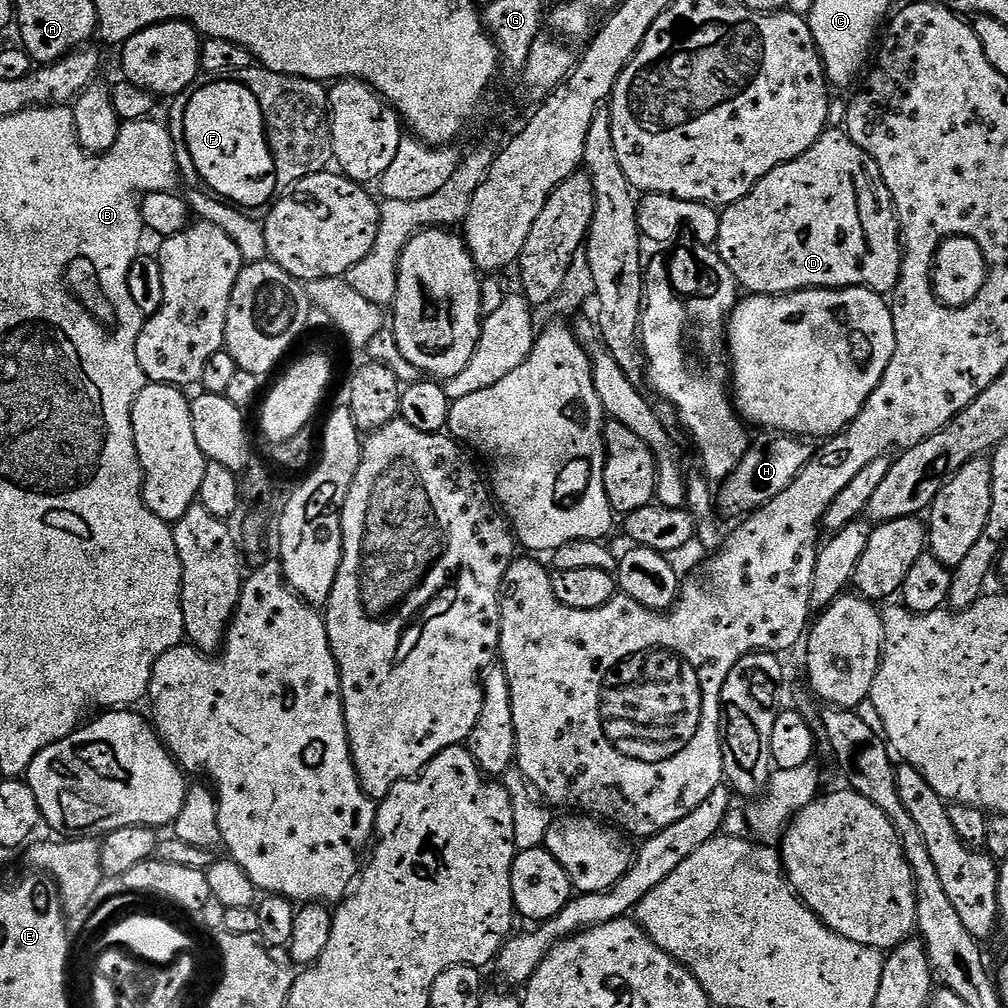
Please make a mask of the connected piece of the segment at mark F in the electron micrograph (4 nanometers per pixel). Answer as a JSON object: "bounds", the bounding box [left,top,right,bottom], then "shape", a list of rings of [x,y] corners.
{"bounds":[184,78,278,210],"shape":[[[216,78],[208,83],[212,84],[201,83],[187,97],[188,105],[184,108],[184,144],[188,147],[188,156],[192,159],[197,174],[204,179],[203,187],[209,193],[244,210],[263,209],[277,195],[278,185],[274,158],[268,145],[268,131],[264,129],[262,106],[258,106],[258,98],[250,94],[245,84],[238,84],[235,79]]]}

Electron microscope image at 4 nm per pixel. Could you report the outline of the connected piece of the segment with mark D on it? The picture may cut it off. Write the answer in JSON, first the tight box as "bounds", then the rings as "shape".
{"bounds":[714,130,904,296],"shape":[[[826,130],[817,138],[814,146],[810,146],[810,150],[806,150],[798,158],[787,160],[782,166],[770,170],[770,174],[763,176],[752,187],[750,194],[746,194],[746,198],[727,205],[720,212],[720,225],[714,251],[722,258],[722,262],[726,262],[726,266],[734,274],[737,285],[741,289],[748,288],[744,290],[758,296],[782,296],[789,292],[801,292],[803,288],[871,288],[874,292],[892,294],[896,291],[896,283],[900,277],[904,257],[900,220],[896,217],[896,208],[892,204],[890,190],[886,190],[886,182],[882,182],[882,174],[878,170],[874,158],[870,158],[870,154],[866,154],[866,150],[862,150],[862,146],[854,143],[844,130]]]}

